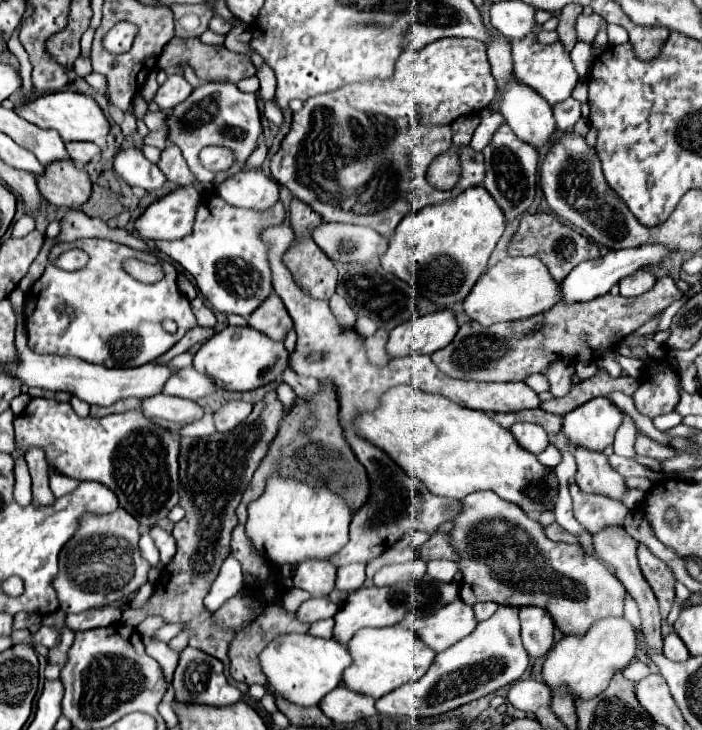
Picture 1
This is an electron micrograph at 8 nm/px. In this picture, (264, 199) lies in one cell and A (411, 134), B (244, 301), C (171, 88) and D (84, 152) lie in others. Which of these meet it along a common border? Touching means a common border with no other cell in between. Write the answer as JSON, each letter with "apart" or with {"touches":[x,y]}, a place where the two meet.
{"A":{"touches":[276,181]},"B":{"touches":[241,206]},"C":"apart","D":"apart"}

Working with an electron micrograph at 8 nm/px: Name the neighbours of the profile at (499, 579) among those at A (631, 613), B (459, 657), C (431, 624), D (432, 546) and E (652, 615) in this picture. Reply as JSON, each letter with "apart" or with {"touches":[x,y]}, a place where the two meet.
{"A":{"touches":[623,604]},"B":{"touches":[509,605]},"C":{"touches":[465,602]},"D":{"touches":[454,548]},"E":{"touches":[611,571]}}

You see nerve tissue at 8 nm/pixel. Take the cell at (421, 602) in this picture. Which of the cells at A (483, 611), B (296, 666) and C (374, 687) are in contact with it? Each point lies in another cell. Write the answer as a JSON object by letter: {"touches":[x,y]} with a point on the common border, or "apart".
{"A":"apart","B":{"touches":[338,641]},"C":{"touches":[369,627]}}

